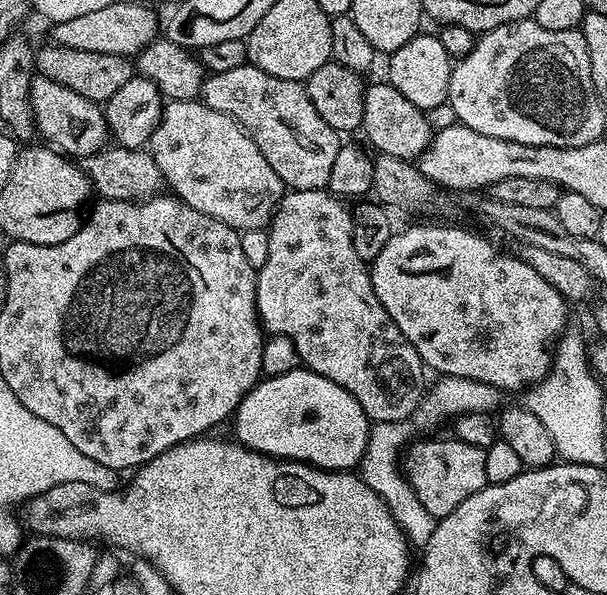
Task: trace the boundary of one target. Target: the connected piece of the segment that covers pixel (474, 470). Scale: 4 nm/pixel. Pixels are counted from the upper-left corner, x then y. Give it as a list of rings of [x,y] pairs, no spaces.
[[[447,439],[420,440],[406,452],[406,475],[412,483],[414,494],[418,494],[422,506],[426,506],[426,510],[430,510],[430,514],[437,518],[449,516],[458,510],[466,498],[478,494],[478,490],[482,490],[488,483],[484,449],[472,446],[470,442]]]

